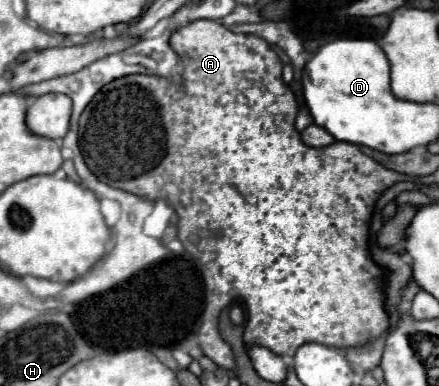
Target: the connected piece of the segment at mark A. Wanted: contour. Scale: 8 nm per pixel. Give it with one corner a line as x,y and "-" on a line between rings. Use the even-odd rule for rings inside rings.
195,20
183,28
177,28
171,34
169,40
171,48
179,54
179,60
183,64
183,76
181,82
171,82
163,76
151,76
151,74
129,74
123,78
117,78
109,84
105,84
95,98
87,104
83,114
79,116
79,150
85,158
85,164
89,170
107,186
119,188
131,194
137,194
145,200
165,200
171,204
171,208
179,216
177,232
179,240
183,242
185,250
195,260
203,282
205,282
205,310
201,318
199,328
199,346
217,366
229,370
235,368
235,358
231,352
231,346
221,338
217,324
219,324
219,312
231,304
245,306
247,322
245,322
245,344
259,344
269,348
271,352
283,356
293,356
295,350
305,342
319,342
319,344
335,344
341,348
349,346
361,346
371,338
377,338
389,324
389,318
383,310
383,272
381,268
371,260
367,252
367,230
369,230
369,218
371,210
381,196
385,188
399,180
407,180
407,176
397,174
393,170
383,168
373,158
365,156
355,144
349,142
333,142
325,148
311,148
305,146
299,138
299,132
295,130
295,118
299,111
293,92
281,82
281,60
279,56
269,48
269,44
257,36
247,34
233,34
217,20

